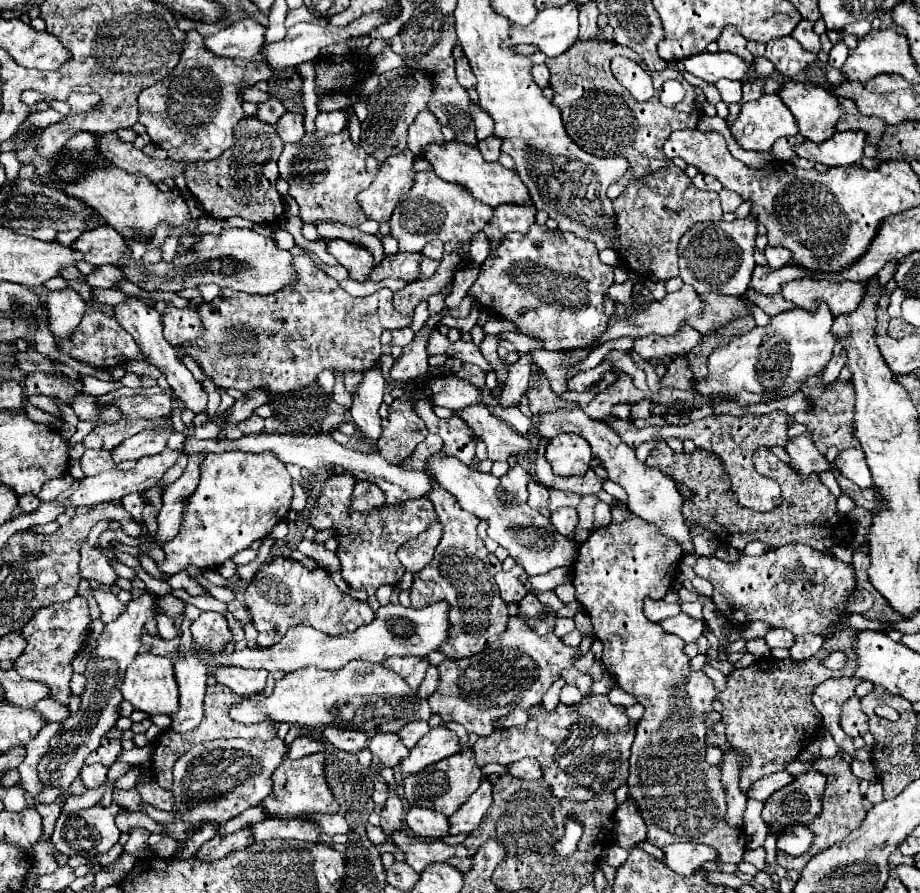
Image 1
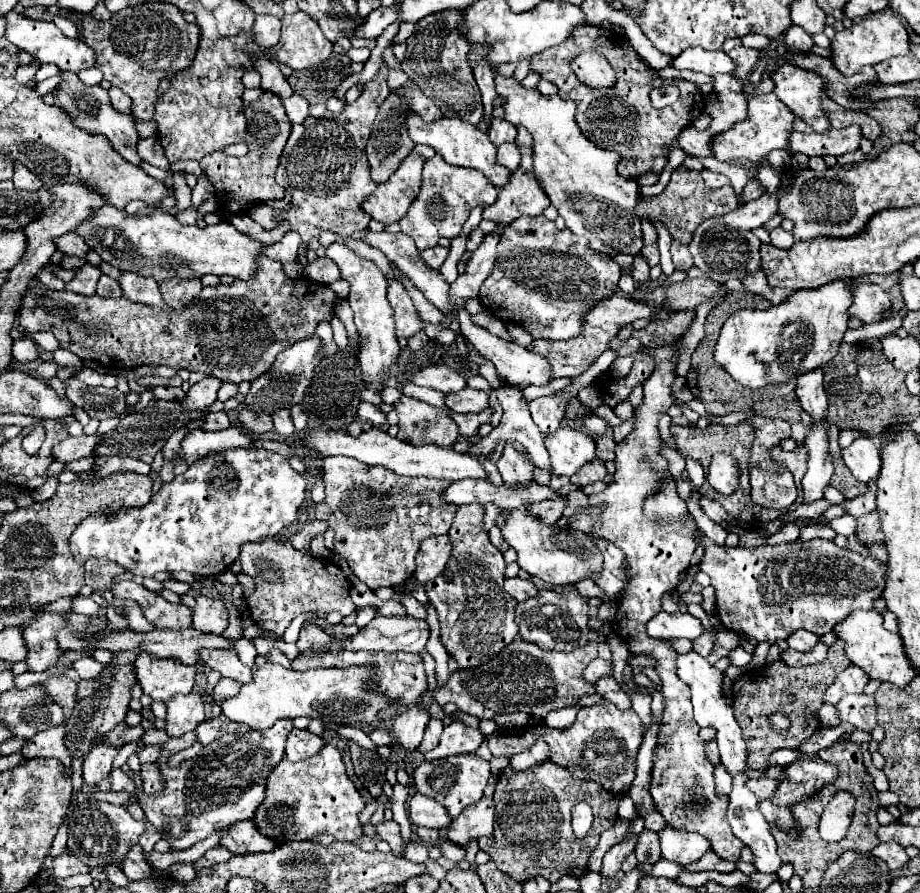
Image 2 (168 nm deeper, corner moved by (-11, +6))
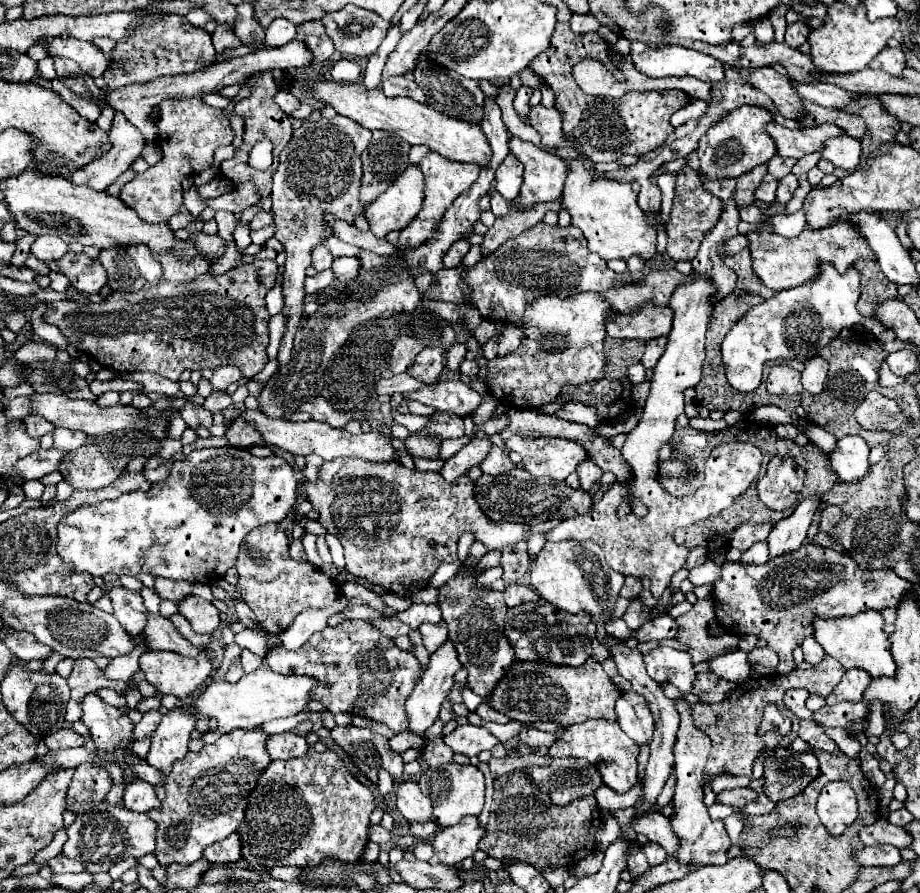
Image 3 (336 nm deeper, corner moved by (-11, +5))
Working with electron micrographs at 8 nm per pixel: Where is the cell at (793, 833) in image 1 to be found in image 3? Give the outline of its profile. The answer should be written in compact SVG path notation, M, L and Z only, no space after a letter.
M758 792L758 800L754 804L746 804L746 812L750 812L750 814L768 814L768 812L772 812L772 806L774 804L768 800L768 796Z

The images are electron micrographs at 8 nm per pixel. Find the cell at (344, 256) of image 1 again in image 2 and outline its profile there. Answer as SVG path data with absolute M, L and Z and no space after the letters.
M332 243L326 249L326 255L340 267L342 277L350 283L350 295L348 303L354 311L354 323L360 333L360 369L362 369L362 381L366 389L372 389L376 393L382 393L386 387L386 381L390 377L390 369L396 365L400 345L394 335L394 313L386 299L388 279L384 273L374 265L370 259L358 257L352 249L348 249L344 243Z

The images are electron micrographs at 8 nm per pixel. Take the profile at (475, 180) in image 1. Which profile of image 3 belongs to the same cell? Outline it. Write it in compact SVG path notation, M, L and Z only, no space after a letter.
M314 82L308 92L318 98L318 102L332 106L340 116L358 120L368 130L386 130L404 138L408 144L426 144L440 156L456 162L472 162L486 166L490 162L490 144L480 128L480 124L450 118L442 112L432 110L426 104L418 104L410 98L388 98L380 88L366 88L362 82L338 84L338 82Z

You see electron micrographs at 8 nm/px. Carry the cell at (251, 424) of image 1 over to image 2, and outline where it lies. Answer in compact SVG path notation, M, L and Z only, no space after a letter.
M242 409L238 415L238 421L250 433L266 433L272 429L272 417L270 415L266 415L266 413L258 415L250 409Z

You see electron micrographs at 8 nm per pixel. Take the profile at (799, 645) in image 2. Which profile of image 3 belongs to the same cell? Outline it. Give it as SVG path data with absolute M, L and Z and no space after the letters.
M808 636L808 638L804 640L802 650L804 650L804 660L806 660L808 664L812 664L812 666L820 664L820 662L822 662L822 658L826 656L824 648L822 648L822 646L812 638L812 636Z

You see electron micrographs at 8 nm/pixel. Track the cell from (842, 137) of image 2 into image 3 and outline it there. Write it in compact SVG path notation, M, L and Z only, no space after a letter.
M768 124L766 132L776 144L776 152L782 158L802 158L804 154L820 152L822 142L832 136L844 134L838 126L834 124L818 124L810 128L800 128L800 130L788 130L778 124Z

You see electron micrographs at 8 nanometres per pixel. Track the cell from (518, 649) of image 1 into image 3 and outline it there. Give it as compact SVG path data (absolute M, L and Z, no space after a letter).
M586 660L586 664L578 668L516 662L494 688L488 704L498 712L508 714L510 720L556 722L558 726L566 728L594 718L604 718L610 722L616 720L614 702L620 696L622 692L612 684L608 674L602 670L602 664L594 660Z

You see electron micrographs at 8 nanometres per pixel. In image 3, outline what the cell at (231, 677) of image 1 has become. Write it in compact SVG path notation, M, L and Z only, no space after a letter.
M146 612L146 618L148 620L146 620L146 628L142 630L142 636L146 636L146 644L150 646L150 650L172 650L190 658L198 656L198 652L212 654L212 650L202 650L192 646L184 636L176 632L172 622L162 618L160 614Z

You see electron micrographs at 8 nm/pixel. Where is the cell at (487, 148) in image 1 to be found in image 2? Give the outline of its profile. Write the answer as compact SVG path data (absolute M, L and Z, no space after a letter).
M502 143L500 147L498 147L498 157L496 157L496 161L500 163L500 165L504 165L504 167L508 167L510 171L516 171L518 169L518 165L520 165L520 149L512 143Z

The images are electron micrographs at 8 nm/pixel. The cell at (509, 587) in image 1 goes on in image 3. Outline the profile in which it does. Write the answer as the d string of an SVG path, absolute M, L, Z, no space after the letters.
M508 584L504 590L504 600L506 600L508 608L514 608L524 602L536 602L536 600L540 600L540 596L526 584Z

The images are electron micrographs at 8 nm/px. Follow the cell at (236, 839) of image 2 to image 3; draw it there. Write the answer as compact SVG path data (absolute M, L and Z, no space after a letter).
M234 832L230 834L226 840L214 842L210 846L206 846L204 850L204 858L210 864L228 864L228 862L238 862L242 858L240 854L240 836Z

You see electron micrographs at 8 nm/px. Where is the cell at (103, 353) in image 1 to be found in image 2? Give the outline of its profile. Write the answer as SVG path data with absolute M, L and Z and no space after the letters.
M268 257L258 259L260 269L258 277L252 281L234 281L232 285L218 285L218 287L204 287L194 301L188 303L182 311L164 313L162 309L132 303L126 297L118 299L102 299L98 295L84 297L70 291L54 291L44 287L42 283L30 283L24 291L18 307L18 319L24 331L50 331L60 341L62 349L76 353L86 361L98 361L104 365L116 365L120 369L134 369L140 365L168 365L174 369L188 369L200 371L210 377L218 377L222 381L242 383L254 381L258 375L264 375L276 355L286 347L308 339L318 323L332 321L336 315L336 305L342 301L328 285L290 279L282 267L282 263L272 261Z

